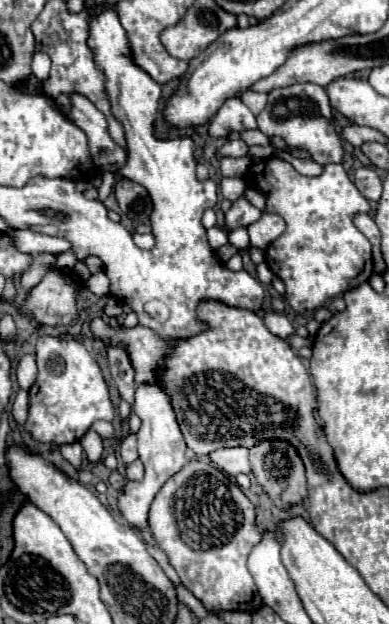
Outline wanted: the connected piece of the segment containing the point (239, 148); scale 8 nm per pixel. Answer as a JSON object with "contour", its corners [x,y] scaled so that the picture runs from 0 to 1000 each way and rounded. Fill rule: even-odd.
{"contour":[[[584,224],[578,228],[578,234],[573,237],[563,237],[563,244],[558,244],[558,250],[568,253],[568,250],[635,250],[635,240],[640,240],[640,234],[625,228],[625,224]]]}

